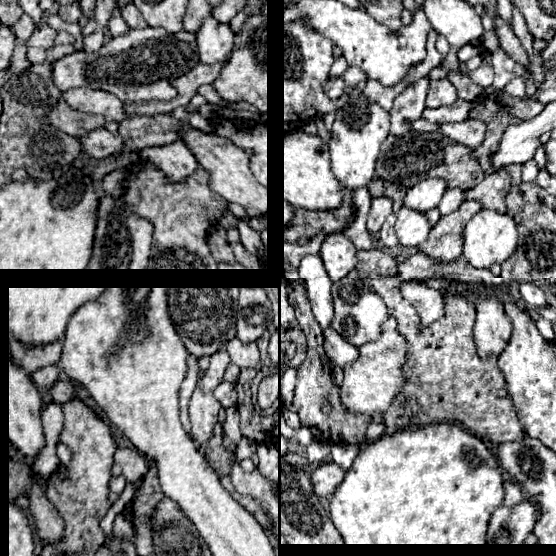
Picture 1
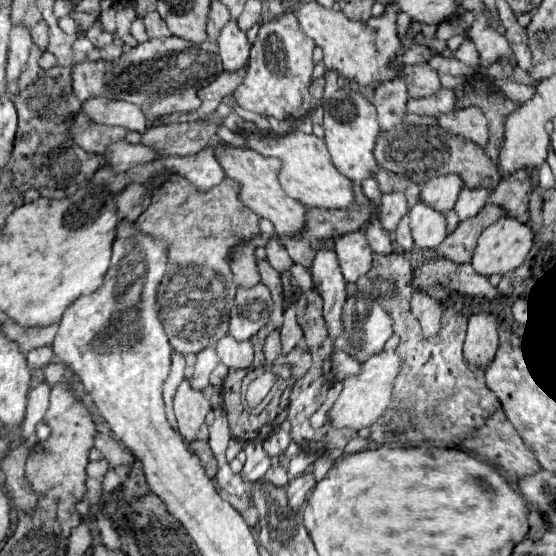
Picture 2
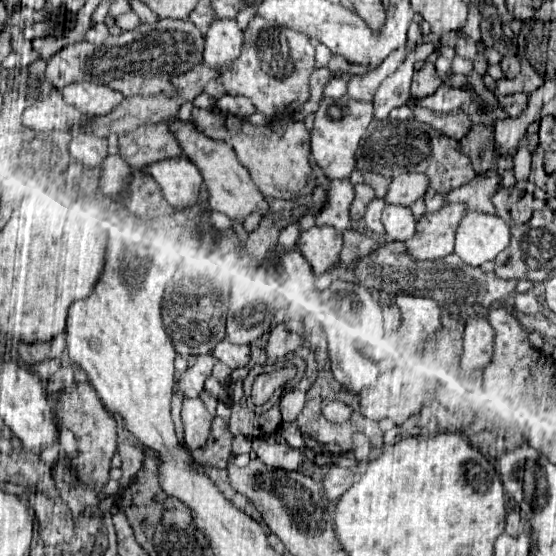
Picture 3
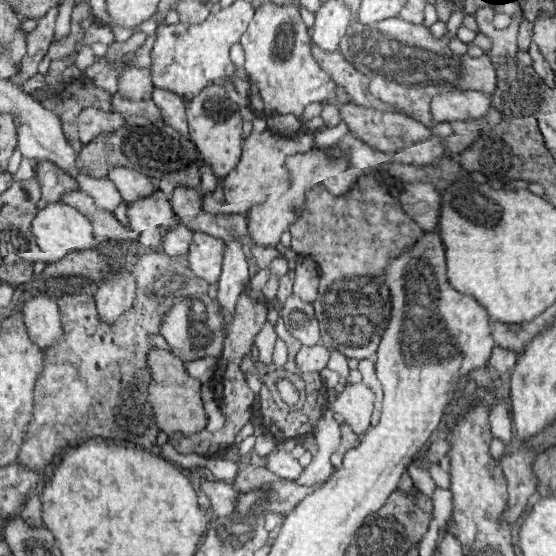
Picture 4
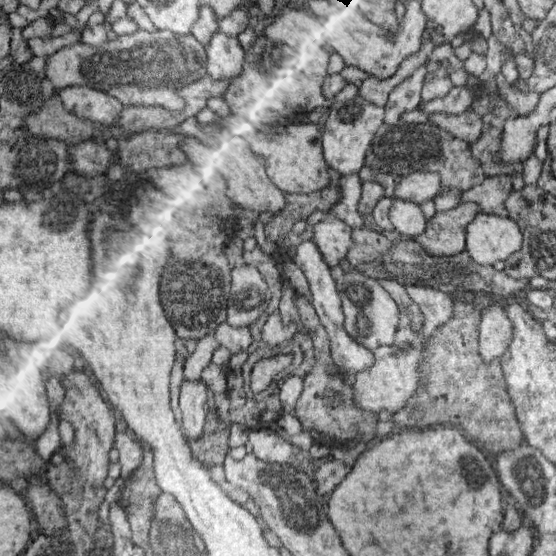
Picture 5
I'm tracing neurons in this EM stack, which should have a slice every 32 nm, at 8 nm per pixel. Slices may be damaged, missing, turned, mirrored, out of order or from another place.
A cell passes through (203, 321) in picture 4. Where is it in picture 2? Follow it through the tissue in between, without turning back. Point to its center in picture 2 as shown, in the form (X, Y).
(365, 332)

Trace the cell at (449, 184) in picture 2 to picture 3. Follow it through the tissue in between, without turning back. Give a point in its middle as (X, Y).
(405, 190)

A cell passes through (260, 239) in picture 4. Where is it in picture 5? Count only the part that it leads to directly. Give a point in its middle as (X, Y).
(250, 186)

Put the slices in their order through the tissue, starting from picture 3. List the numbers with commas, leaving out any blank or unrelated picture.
3, 5, 1, 2, 4

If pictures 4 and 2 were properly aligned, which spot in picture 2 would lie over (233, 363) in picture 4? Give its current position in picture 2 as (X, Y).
(318, 360)

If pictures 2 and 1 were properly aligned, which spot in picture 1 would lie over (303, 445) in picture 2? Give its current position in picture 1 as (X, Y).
(318, 433)

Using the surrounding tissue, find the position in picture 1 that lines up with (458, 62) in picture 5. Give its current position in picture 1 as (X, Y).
(463, 74)

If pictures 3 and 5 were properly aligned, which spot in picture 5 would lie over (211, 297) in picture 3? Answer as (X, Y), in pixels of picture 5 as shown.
(210, 280)

